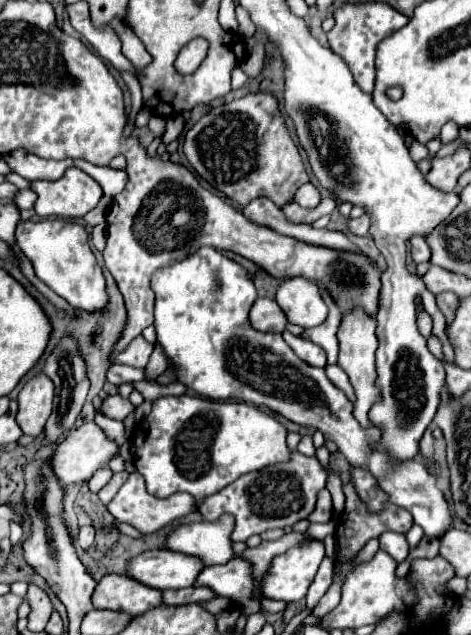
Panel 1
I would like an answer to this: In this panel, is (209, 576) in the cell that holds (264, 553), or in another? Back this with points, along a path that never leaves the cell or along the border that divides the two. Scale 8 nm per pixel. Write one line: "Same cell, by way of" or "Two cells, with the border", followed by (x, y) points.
Two cells, with the border (243, 557), (253, 567), (253, 600), (261, 600)

